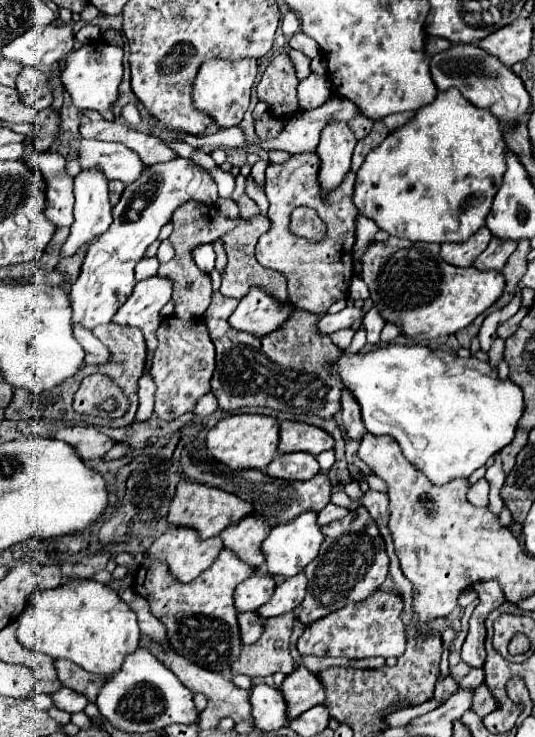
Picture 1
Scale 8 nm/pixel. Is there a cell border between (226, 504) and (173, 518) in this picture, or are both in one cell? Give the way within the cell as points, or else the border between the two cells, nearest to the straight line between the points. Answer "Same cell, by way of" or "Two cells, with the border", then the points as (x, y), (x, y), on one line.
Same cell, by way of (201, 520)

